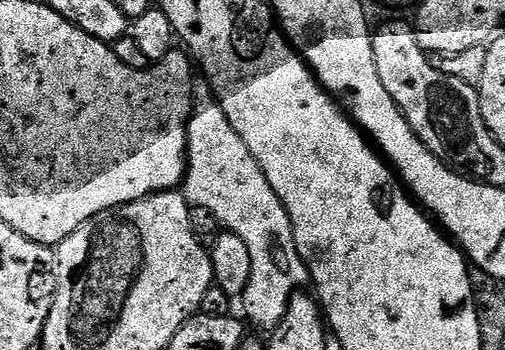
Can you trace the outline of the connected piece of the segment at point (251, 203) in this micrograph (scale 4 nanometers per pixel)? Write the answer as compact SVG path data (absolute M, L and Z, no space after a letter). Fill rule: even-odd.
M199 86L195 89L196 101L191 110L191 121L187 124L187 175L183 178L181 191L188 204L209 210L209 214L217 218L220 226L237 234L241 242L249 246L249 258L253 258L253 274L249 274L249 286L245 286L241 297L242 315L248 321L251 319L259 328L273 330L281 322L283 311L289 306L291 297L304 287L303 283L308 283L309 273L295 245L293 226L281 198L277 198L273 186L269 186L269 178L265 178L257 158L253 158L249 146L245 146L245 138L241 138L237 130L233 130L229 118L225 118L225 110L221 110L219 101L212 96L210 87Z

